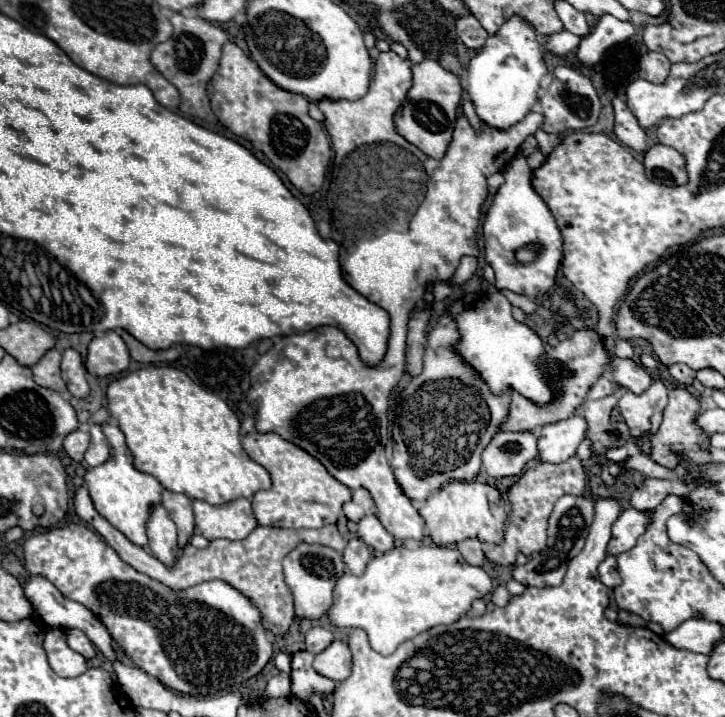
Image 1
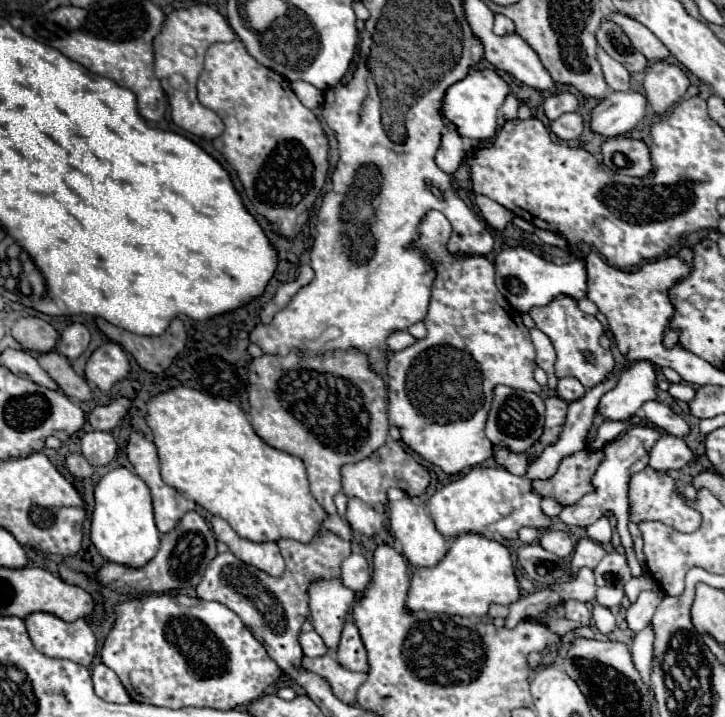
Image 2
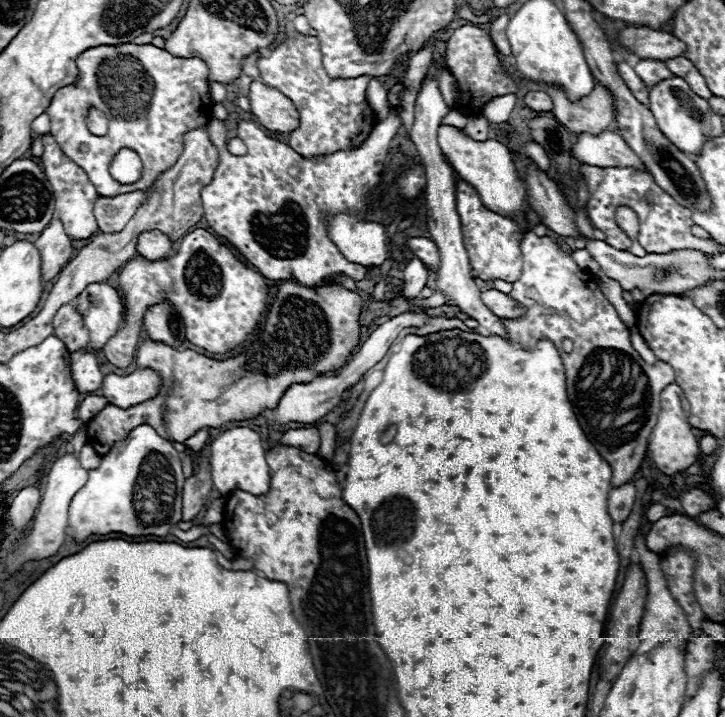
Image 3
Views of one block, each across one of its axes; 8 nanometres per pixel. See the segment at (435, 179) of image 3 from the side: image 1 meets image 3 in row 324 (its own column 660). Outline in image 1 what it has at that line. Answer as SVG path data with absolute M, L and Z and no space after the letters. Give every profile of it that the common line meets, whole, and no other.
M646 478L644 484L632 492L630 506L636 508L638 512L652 512L666 496L670 496L670 494L684 496L684 492L688 492L688 488L682 482Z

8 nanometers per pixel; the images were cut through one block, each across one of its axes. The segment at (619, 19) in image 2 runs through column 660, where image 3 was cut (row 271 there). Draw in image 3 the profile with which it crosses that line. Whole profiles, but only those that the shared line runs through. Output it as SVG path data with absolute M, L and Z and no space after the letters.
M54 218L48 224L48 228L44 228L44 232L34 242L34 246L38 248L38 252L42 256L42 278L44 278L44 282L52 280L64 268L64 264L70 262L72 250L74 250L72 238L66 234L60 218Z

